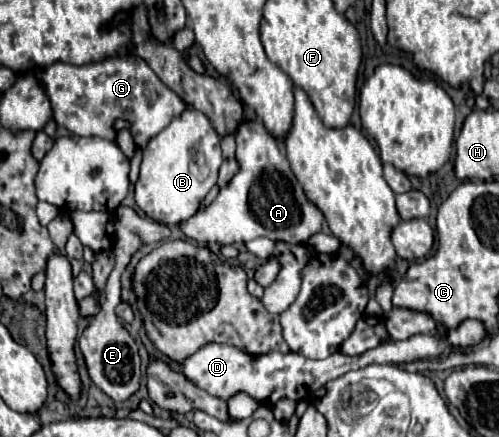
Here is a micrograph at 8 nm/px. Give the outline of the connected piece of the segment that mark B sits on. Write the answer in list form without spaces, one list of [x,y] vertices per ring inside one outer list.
[[[187,108],[173,122],[153,136],[143,150],[139,180],[135,182],[135,202],[155,222],[177,226],[189,220],[201,206],[205,194],[217,184],[217,170],[223,162],[219,136],[209,118]]]

